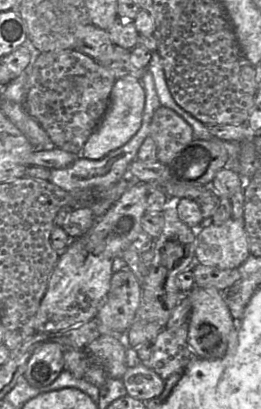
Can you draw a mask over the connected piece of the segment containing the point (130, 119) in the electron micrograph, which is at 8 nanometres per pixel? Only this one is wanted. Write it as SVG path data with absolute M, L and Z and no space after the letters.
M125 76L116 79L107 111L87 139L81 155L87 159L99 160L110 152L125 145L139 130L145 106L145 91L140 80Z

